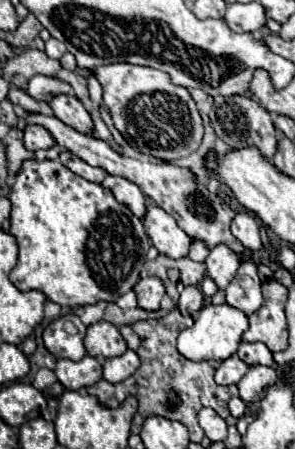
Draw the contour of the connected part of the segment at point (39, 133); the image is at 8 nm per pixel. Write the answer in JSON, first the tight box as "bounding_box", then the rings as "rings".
{"bounding_box":[23,125,55,151],"rings":[[[27,125],[23,129],[23,145],[29,151],[37,151],[37,149],[49,149],[51,145],[55,145],[55,139],[49,135],[49,131],[41,125]]]}

